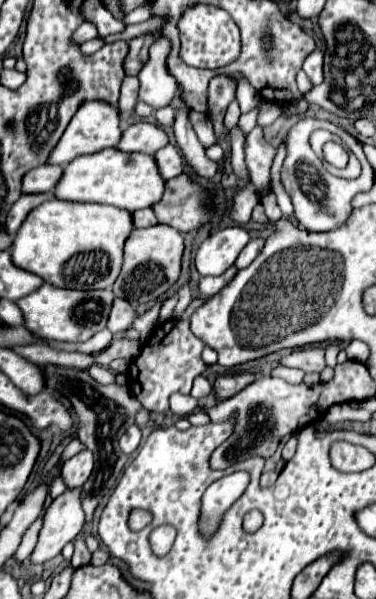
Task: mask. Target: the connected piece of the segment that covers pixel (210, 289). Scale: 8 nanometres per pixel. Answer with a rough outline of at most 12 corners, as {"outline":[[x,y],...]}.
{"outline":[[233,265],[219,277],[201,277],[201,297],[215,295],[235,277]]}

